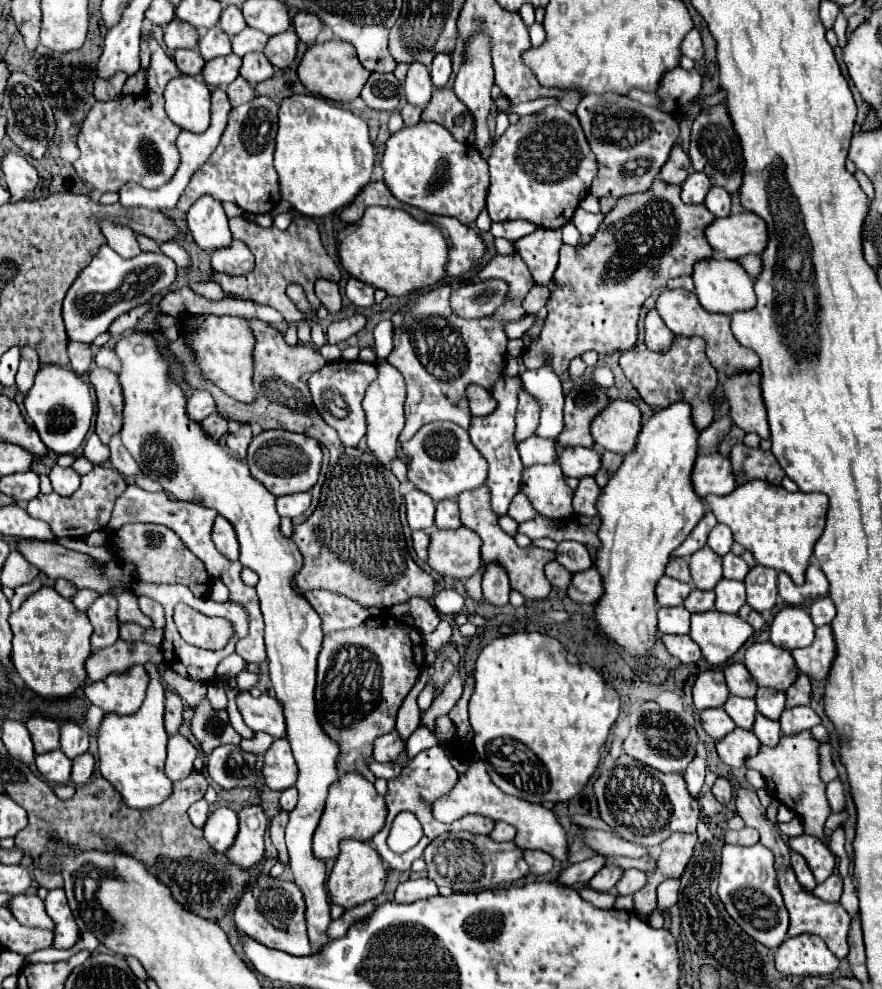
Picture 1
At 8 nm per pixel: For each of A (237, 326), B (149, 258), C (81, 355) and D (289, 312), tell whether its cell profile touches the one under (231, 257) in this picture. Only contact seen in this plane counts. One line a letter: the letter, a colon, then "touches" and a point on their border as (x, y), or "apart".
A: apart
B: apart
C: apart
D: touches (253, 261)

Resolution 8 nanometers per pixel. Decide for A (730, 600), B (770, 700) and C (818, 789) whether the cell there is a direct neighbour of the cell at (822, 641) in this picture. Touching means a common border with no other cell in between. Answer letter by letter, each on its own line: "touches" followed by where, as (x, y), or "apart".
A: apart
B: apart
C: apart

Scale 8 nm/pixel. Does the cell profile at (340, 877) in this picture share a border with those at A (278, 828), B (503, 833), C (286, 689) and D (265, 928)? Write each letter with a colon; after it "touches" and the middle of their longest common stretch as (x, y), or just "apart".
A: apart
B: apart
C: touches (326, 890)
D: apart

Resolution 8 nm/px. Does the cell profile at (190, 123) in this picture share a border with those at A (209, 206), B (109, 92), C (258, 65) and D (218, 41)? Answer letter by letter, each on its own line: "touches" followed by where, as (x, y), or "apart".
A: apart
B: apart
C: apart
D: apart

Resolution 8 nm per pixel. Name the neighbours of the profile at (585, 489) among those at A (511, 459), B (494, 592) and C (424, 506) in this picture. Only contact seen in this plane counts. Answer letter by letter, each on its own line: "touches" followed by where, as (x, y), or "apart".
A: apart
B: apart
C: apart

